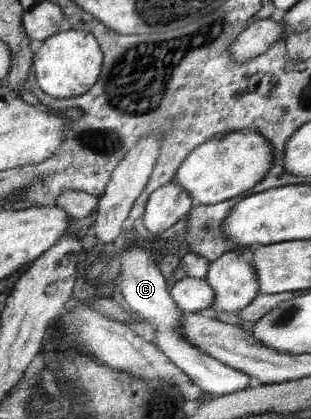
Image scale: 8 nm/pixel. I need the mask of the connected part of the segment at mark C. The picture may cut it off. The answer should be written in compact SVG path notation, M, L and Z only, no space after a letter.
M133 246L126 249L122 254L125 260L121 261L121 274L117 278L116 290L121 290L134 313L145 318L149 324L156 328L153 341L170 359L170 362L180 368L194 382L194 385L202 388L202 391L208 396L224 396L250 388L250 380L252 379L250 375L212 358L197 346L189 343L179 333L185 311L177 305L177 302L174 302L166 285L166 279L160 273L159 267L152 261L150 251Z

